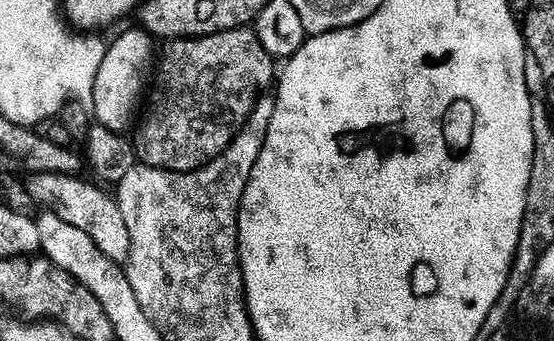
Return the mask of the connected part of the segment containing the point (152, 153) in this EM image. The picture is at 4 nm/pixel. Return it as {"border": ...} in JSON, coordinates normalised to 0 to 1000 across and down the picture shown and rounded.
{"border":[[[449,79],[421,82],[410,94],[392,94],[381,106],[352,106],[348,111],[314,111],[305,120],[300,155],[292,164],[292,191],[285,199],[285,249],[271,270],[271,320],[264,328],[264,343],[256,352],[256,378],[249,387],[249,411],[256,419],[256,457],[274,493],[300,493],[305,504],[352,504],[356,493],[368,493],[383,469],[394,466],[401,449],[415,437],[417,422],[428,408],[430,390],[444,370],[444,355],[458,331],[460,311],[466,308],[473,270],[480,255],[493,249],[498,235],[498,199],[495,211],[496,167],[477,147],[469,123],[464,91]]]}

